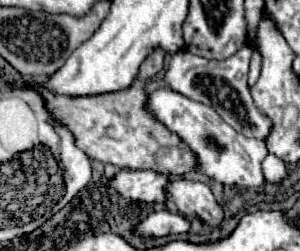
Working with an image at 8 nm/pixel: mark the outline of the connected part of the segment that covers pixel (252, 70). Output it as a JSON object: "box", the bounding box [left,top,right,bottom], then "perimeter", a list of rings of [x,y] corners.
{"box":[249,51,261,87],"perimeter":[[[253,51],[251,67],[249,67],[249,85],[251,85],[251,87],[253,87],[253,83],[259,79],[259,69],[261,69],[261,55],[259,55],[259,51]]]}

